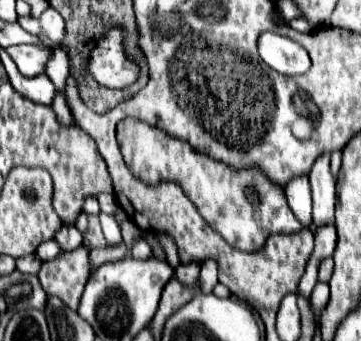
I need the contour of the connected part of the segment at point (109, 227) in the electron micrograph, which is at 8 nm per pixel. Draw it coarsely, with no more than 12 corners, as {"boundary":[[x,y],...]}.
{"boundary":[[99,213],[103,237],[121,243],[121,229],[111,215]]}

